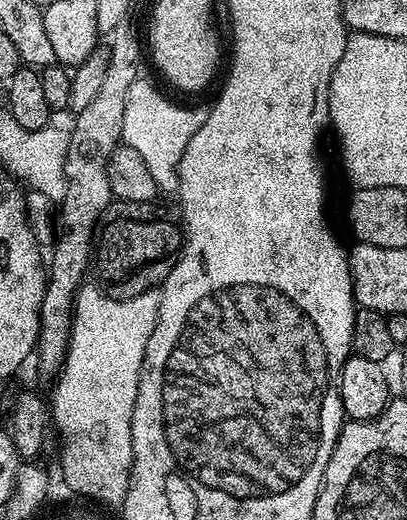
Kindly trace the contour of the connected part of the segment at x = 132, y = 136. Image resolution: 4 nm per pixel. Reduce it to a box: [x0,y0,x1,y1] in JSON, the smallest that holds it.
[122,78,204,193]

